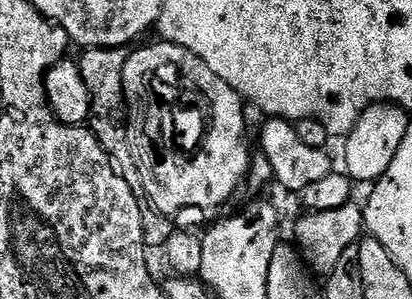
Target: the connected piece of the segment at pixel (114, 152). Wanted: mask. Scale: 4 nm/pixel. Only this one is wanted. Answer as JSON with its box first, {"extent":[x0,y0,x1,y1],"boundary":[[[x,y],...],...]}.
{"extent":[78,48,174,248],"boundary":[[[124,48],[118,50],[84,50],[81,55],[81,58],[78,58],[80,75],[92,97],[90,129],[107,152],[113,166],[120,171],[120,175],[126,180],[126,184],[130,184],[134,196],[140,199],[145,247],[162,248],[168,243],[174,232],[173,219],[169,215],[159,214],[152,206],[149,198],[144,197],[144,185],[138,176],[138,168],[134,164],[128,143],[128,124],[124,109],[124,66],[128,62],[129,51]]]}

